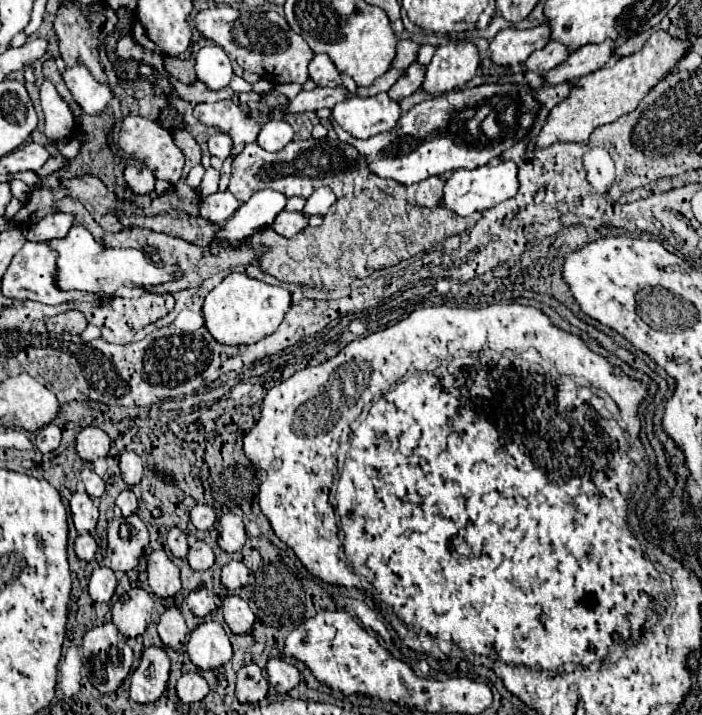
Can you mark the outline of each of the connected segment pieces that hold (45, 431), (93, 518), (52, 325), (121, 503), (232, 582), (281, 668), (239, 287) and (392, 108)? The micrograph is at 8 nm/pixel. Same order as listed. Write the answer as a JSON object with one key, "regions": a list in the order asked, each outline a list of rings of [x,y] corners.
{"regions":[[[[54,423],[44,425],[42,429],[36,431],[36,447],[42,453],[50,453],[60,445],[60,427]]],[[[74,491],[70,499],[72,521],[78,533],[90,533],[98,521],[98,507],[86,491]]],[[[76,309],[46,319],[46,327],[50,331],[56,331],[56,333],[62,333],[62,331],[72,333],[72,335],[74,333],[82,333],[86,329],[86,325],[88,325],[88,321],[86,321],[84,313],[82,311],[76,311]]],[[[126,489],[126,491],[122,491],[122,493],[116,497],[116,505],[120,507],[122,515],[128,517],[128,515],[132,515],[132,513],[136,511],[138,501],[136,501],[136,495],[134,495],[130,489]]],[[[230,561],[226,567],[222,567],[222,583],[228,589],[238,589],[248,583],[248,569],[242,561]]],[[[270,657],[266,665],[266,673],[270,685],[280,693],[288,693],[300,681],[300,671],[282,657]]],[[[234,271],[208,293],[202,311],[206,327],[218,343],[248,345],[260,341],[266,335],[272,335],[282,323],[290,305],[292,305],[292,293],[288,289],[268,285],[264,281],[248,277],[246,273]]],[[[388,93],[372,97],[350,97],[332,109],[334,119],[356,139],[370,139],[398,125],[402,107]]]]}

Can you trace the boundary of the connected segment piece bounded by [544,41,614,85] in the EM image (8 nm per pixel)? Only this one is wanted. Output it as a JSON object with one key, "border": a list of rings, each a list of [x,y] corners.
{"border":[[[602,41],[598,45],[584,45],[572,53],[562,65],[544,73],[548,85],[556,85],[568,79],[580,79],[592,71],[602,69],[614,57],[614,41]]]}

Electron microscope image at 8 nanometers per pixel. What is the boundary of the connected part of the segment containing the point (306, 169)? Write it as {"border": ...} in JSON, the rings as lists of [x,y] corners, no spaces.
{"border":[[[324,137],[324,139],[306,139],[306,141],[290,141],[286,149],[278,153],[264,151],[258,143],[250,143],[242,149],[242,153],[232,163],[232,177],[228,191],[240,201],[246,203],[256,191],[260,189],[274,189],[284,193],[286,197],[310,197],[320,185],[330,187],[336,197],[344,197],[354,193],[354,189],[382,189],[394,197],[402,199],[402,185],[392,179],[382,179],[376,173],[370,173],[366,161],[354,145],[340,141],[338,137]]]}

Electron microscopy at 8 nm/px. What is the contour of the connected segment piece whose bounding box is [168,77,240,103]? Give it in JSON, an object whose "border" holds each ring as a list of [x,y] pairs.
{"border":[[[168,77],[170,79],[170,83],[172,83],[172,87],[180,93],[180,97],[182,99],[186,99],[186,101],[190,101],[190,103],[202,103],[202,101],[220,101],[220,99],[232,99],[232,101],[240,101],[240,95],[236,93],[234,95],[234,91],[230,89],[230,87],[226,87],[226,89],[220,89],[220,91],[212,91],[212,89],[208,89],[208,85],[206,83],[202,83],[200,79],[196,79],[194,83],[182,83],[182,81],[178,81],[176,77]]]}

